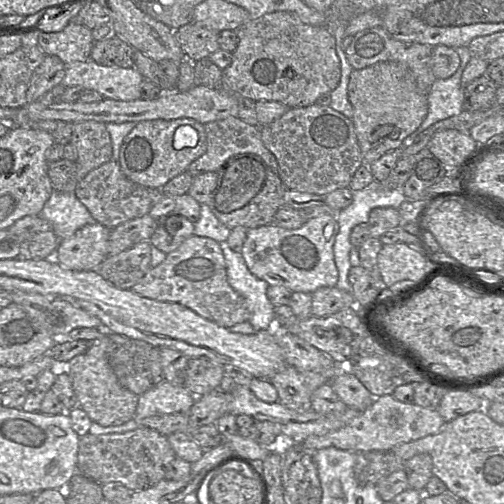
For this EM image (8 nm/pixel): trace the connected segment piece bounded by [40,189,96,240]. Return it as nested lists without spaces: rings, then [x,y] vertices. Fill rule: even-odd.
[[[56,189],[42,208],[40,216],[49,222],[59,240],[71,237],[82,227],[96,222],[74,192]]]

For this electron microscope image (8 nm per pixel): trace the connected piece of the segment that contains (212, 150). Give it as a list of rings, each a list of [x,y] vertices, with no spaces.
[[[227,117],[205,124],[207,135],[207,150],[196,159],[188,168],[188,171],[195,177],[204,172],[219,172],[223,165],[233,156],[238,154],[255,154],[276,173],[279,165],[275,156],[266,148],[262,141],[261,127],[251,125],[237,117]]]

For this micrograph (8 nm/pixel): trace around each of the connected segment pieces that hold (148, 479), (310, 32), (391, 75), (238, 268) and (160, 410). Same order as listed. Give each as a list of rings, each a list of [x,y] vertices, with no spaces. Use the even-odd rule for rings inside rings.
[[[148,427],[120,434],[85,434],[79,438],[77,473],[103,485],[118,482],[132,491],[146,490],[165,479],[176,453],[167,436]]]
[[[276,11],[245,23],[239,32],[239,44],[233,52],[232,63],[222,71],[222,87],[255,102],[276,101],[289,108],[306,107],[337,88],[341,79],[341,62],[336,52],[336,41],[326,26],[303,22],[296,14]]]
[[[378,62],[366,68],[352,71],[348,85],[348,96],[354,110],[352,122],[364,164],[371,164],[387,152],[402,147],[403,141],[420,127],[428,114],[428,93],[418,87],[408,67],[400,62]]]
[[[227,241],[221,242],[220,246],[226,261],[228,282],[249,304],[249,322],[256,331],[274,329],[274,305],[267,296],[270,285],[250,272],[243,255],[233,251]]]
[[[165,380],[139,396],[135,417],[188,412],[195,397],[184,386],[176,386]]]

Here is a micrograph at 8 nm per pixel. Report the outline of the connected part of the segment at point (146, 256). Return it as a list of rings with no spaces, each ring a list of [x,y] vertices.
[[[140,242],[112,256],[107,256],[97,271],[119,289],[132,289],[151,269],[152,244]]]

